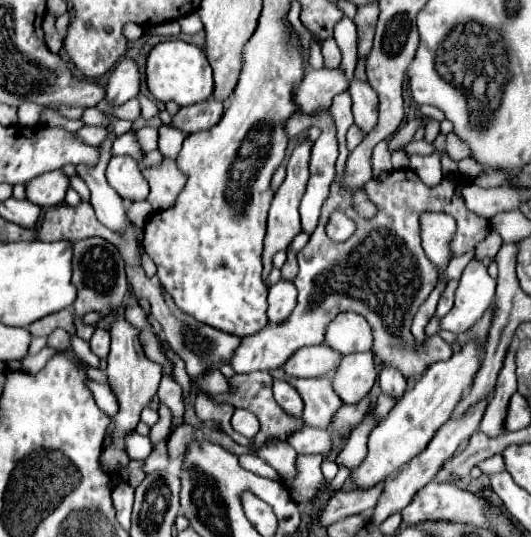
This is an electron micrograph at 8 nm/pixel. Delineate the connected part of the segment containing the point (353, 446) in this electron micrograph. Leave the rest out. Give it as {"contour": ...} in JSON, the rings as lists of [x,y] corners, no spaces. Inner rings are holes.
{"contour":[[[367,415],[367,417],[357,425],[357,429],[351,433],[345,449],[337,455],[335,463],[337,463],[337,465],[345,465],[345,467],[349,467],[349,469],[355,469],[355,467],[361,463],[361,459],[365,457],[365,453],[367,453],[367,437],[369,437],[369,431],[373,431],[375,425],[377,425],[377,423],[373,421],[373,417]]]}

